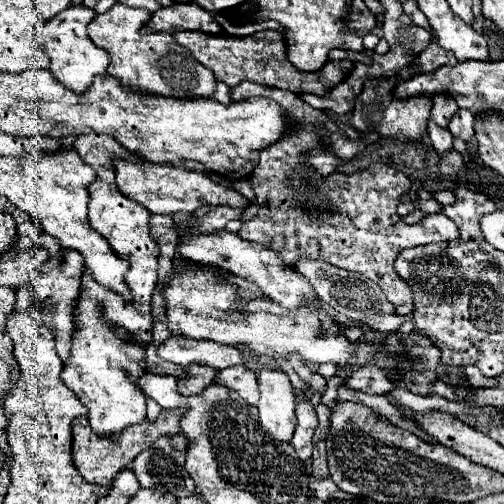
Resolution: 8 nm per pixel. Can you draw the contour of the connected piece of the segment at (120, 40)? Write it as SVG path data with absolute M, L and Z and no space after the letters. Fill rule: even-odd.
M114 4L108 12L96 16L88 24L88 36L98 46L110 54L108 74L118 78L124 88L136 88L142 94L160 94L160 96L174 96L174 98L210 98L216 92L216 78L212 80L212 70L202 66L184 46L176 44L170 34L141 34L141 28L148 23L151 12L130 8L124 4Z

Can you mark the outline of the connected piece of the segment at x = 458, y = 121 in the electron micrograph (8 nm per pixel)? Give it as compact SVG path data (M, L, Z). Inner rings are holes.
M458 110L456 116L450 120L450 126L448 130L452 132L452 136L456 138L462 138L464 142L470 142L472 136L474 136L474 118L468 110Z

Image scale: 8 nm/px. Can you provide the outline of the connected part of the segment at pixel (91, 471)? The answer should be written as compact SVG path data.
M162 410L162 416L156 422L144 420L142 424L136 424L132 428L126 428L120 436L112 436L112 438L100 438L92 432L88 418L86 416L78 416L72 422L72 432L74 432L74 446L72 446L72 462L76 466L76 470L80 472L80 476L90 482L90 484L100 484L100 486L112 486L112 480L116 478L118 472L122 472L142 450L150 448L154 438L158 438L160 434L164 436L174 436L180 432L180 422L182 412L180 410Z

